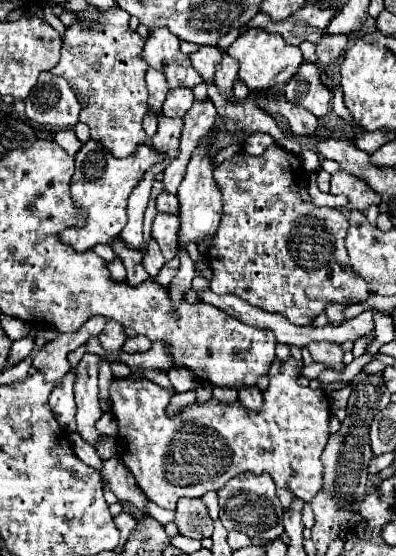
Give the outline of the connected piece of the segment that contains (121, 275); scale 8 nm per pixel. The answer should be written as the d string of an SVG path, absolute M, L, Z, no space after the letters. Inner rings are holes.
M115 258L113 262L109 262L109 264L107 264L107 268L109 268L109 272L111 272L111 278L113 278L113 280L117 280L117 282L123 282L123 280L125 280L125 266L121 264L121 260L119 260L119 258Z

